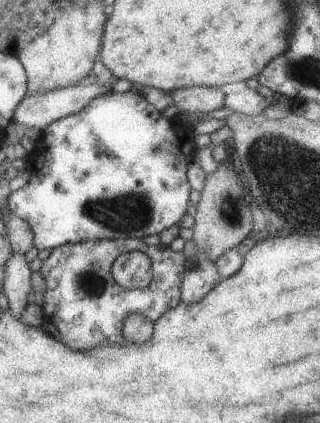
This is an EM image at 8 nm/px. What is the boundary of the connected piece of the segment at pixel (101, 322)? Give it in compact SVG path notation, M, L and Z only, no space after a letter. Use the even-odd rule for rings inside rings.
M127 238L124 240L97 240L65 244L50 249L50 255L42 260L39 275L44 279L45 291L41 309L47 323L53 323L60 333L61 343L74 350L90 350L92 347L104 344L120 344L123 341L121 333L122 321L128 313L135 312L154 322L164 311L173 309L179 302L180 275L183 270L185 256L181 252L173 252L168 246L157 249L148 246L142 240ZM138 251L148 257L151 264L151 281L143 289L124 290L114 281L111 266L114 259L122 253Z

